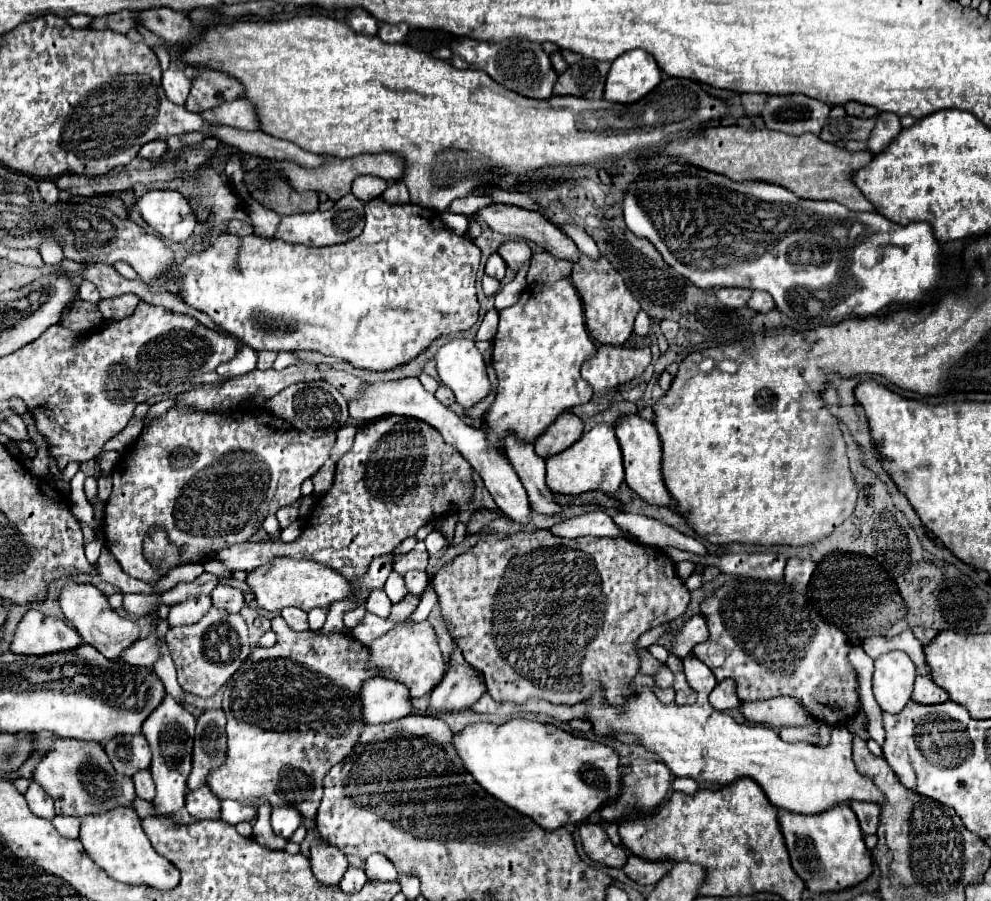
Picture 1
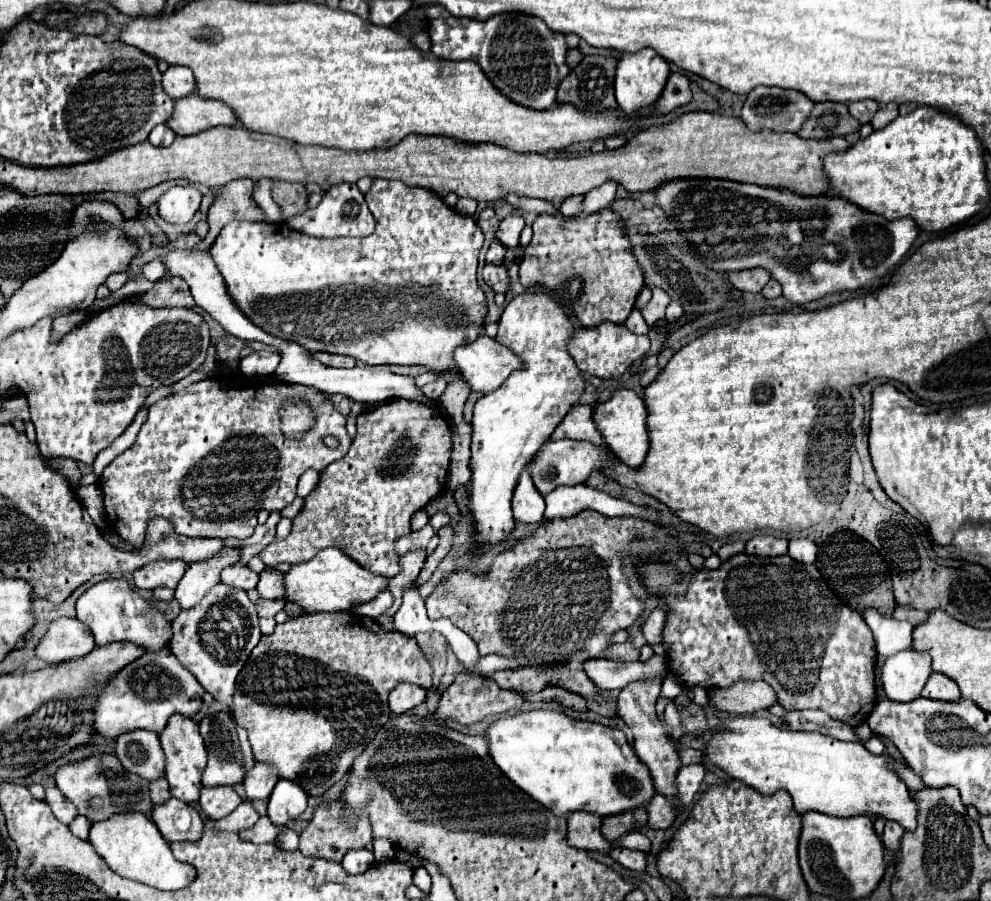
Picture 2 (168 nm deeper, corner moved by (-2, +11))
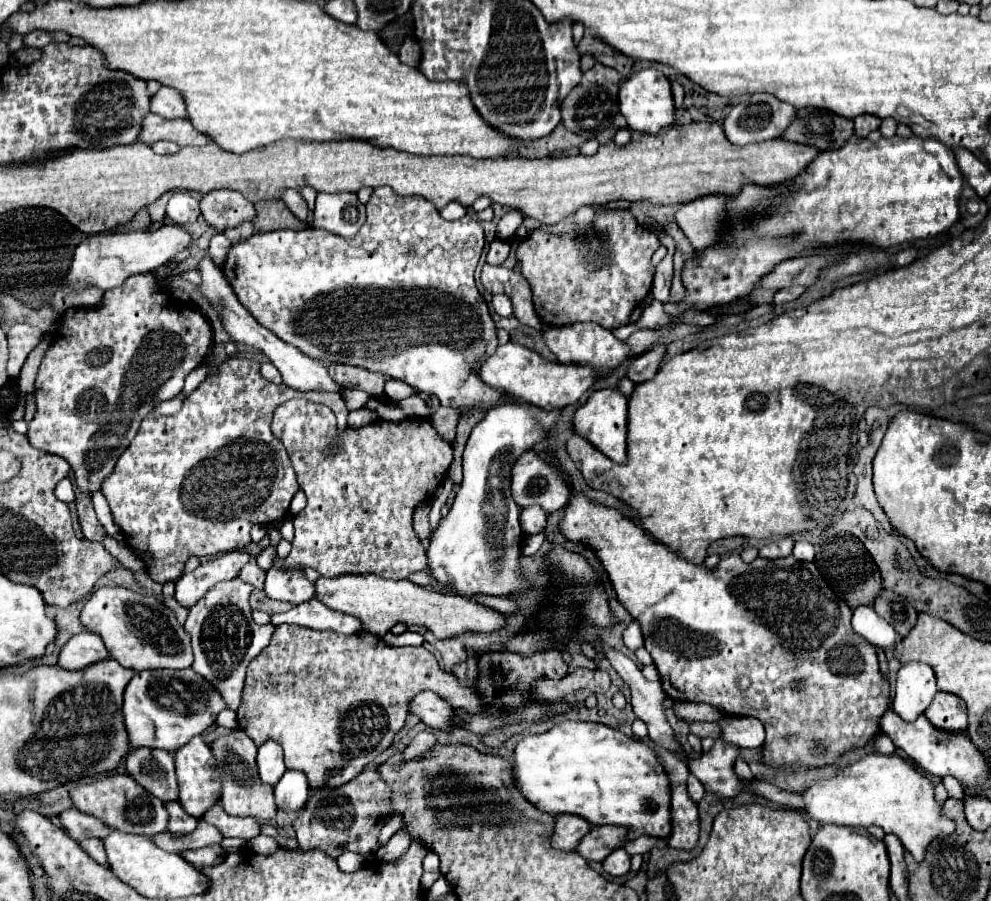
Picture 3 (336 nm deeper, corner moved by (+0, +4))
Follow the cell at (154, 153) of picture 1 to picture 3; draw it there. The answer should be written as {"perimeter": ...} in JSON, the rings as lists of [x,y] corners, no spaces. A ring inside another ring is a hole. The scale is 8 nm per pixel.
{"perimeter":[[[155,141],[155,143],[151,145],[151,149],[153,149],[155,153],[159,153],[159,155],[169,155],[169,153],[175,153],[175,151],[179,149],[179,145],[173,143],[173,141]]]}

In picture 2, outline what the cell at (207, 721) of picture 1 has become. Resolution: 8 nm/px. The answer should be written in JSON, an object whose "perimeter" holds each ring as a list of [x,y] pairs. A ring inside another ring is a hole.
{"perimeter":[[[219,712],[201,720],[201,736],[205,740],[209,762],[203,772],[203,786],[237,786],[245,780],[243,752],[237,740],[237,730],[229,714]]]}

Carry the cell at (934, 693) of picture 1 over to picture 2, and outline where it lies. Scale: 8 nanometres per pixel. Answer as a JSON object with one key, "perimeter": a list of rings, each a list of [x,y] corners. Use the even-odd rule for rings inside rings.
{"perimeter":[[[931,674],[929,680],[927,680],[927,686],[923,688],[921,692],[923,698],[929,698],[929,700],[941,700],[941,702],[955,702],[961,698],[961,692],[959,692],[959,686],[947,678],[947,676],[941,676],[941,674]]]}

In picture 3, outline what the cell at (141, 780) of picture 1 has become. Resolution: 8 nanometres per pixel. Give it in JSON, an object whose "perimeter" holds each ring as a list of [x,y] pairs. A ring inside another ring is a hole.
{"perimeter":[[[165,801],[165,809],[169,813],[167,831],[173,831],[173,833],[191,833],[193,827],[197,827],[197,819],[187,815],[177,801]]]}

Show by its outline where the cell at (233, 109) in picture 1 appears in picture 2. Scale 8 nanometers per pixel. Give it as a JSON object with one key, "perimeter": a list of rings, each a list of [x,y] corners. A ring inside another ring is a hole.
{"perimeter":[[[191,94],[175,102],[167,126],[175,130],[177,136],[193,136],[215,126],[233,126],[235,122],[237,118],[233,110],[219,100],[203,100],[197,94]]]}

